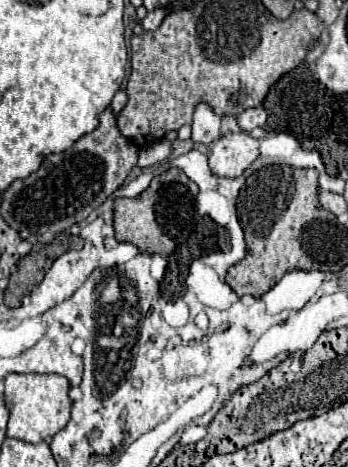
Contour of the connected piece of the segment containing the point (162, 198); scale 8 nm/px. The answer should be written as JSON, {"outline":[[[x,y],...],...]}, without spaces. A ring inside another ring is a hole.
{"outline":[[[170,168],[168,172],[156,176],[150,186],[134,200],[116,198],[114,200],[114,236],[118,242],[130,242],[140,252],[170,256],[176,246],[186,242],[196,226],[196,194],[198,186],[188,180],[188,176]]]}

